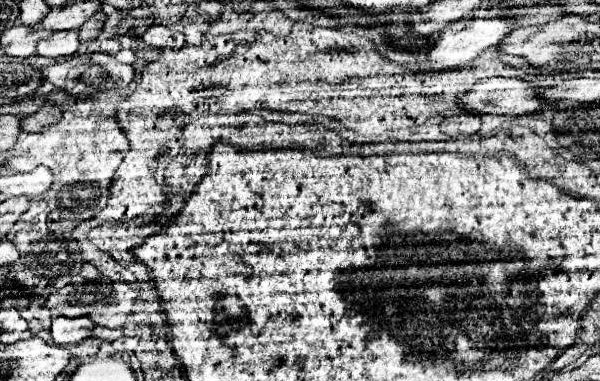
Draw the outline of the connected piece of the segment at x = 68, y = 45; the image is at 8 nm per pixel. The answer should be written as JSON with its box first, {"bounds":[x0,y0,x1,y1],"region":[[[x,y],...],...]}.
{"bounds":[37,31,79,57],"region":[[[55,31],[49,39],[39,41],[37,55],[43,57],[67,57],[75,55],[79,49],[79,33],[77,31]]]}

